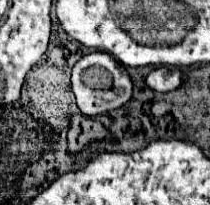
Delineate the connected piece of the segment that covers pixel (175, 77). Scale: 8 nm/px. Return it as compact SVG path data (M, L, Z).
M160 67L160 69L154 69L148 77L146 77L146 85L154 91L160 91L160 93L168 93L168 91L174 91L182 85L184 77L178 69L168 69L168 67Z

